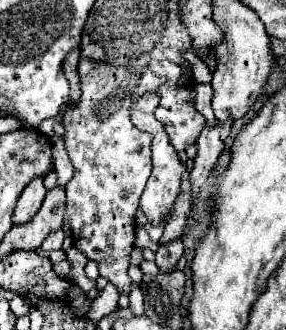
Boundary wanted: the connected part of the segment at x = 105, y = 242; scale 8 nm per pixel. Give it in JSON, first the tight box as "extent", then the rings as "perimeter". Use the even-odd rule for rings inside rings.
{"extent":[63,58,205,294],"perimeter":[[[81,58],[79,64],[77,64],[77,70],[79,70],[79,78],[81,78],[81,98],[77,100],[77,104],[69,106],[69,108],[63,112],[63,126],[65,126],[65,136],[63,136],[63,140],[65,140],[65,150],[67,150],[67,154],[69,154],[69,158],[71,158],[73,166],[75,166],[75,176],[73,176],[73,180],[71,180],[71,182],[67,184],[67,188],[65,188],[65,190],[67,190],[67,206],[65,206],[63,222],[65,222],[65,226],[71,228],[75,246],[77,246],[89,260],[95,260],[95,262],[99,264],[99,274],[101,274],[103,278],[107,278],[111,284],[115,284],[115,286],[119,288],[121,294],[129,294],[129,292],[131,292],[131,286],[133,286],[133,280],[129,278],[127,270],[129,270],[129,256],[131,256],[131,250],[133,250],[133,246],[135,246],[135,210],[137,210],[137,206],[139,206],[139,198],[141,198],[143,188],[145,188],[145,184],[147,184],[149,172],[152,172],[152,138],[149,134],[145,134],[145,132],[139,132],[139,130],[131,124],[131,120],[129,120],[129,108],[131,108],[133,100],[137,100],[137,96],[143,96],[143,94],[147,94],[147,92],[157,92],[163,100],[160,98],[160,103],[155,110],[155,117],[165,126],[165,132],[167,132],[167,136],[169,136],[169,142],[171,142],[171,144],[175,146],[175,150],[179,150],[179,152],[185,150],[185,148],[189,148],[189,146],[193,146],[193,144],[197,142],[201,130],[205,128],[205,118],[195,110],[195,104],[193,104],[193,90],[191,90],[193,82],[187,84],[187,86],[179,86],[179,80],[181,80],[181,76],[185,74],[185,68],[183,68],[181,64],[171,62],[171,60],[151,62],[151,64],[145,66],[145,68],[113,68],[113,66],[109,66],[109,64],[101,64],[101,62],[89,60],[89,58]]]}

